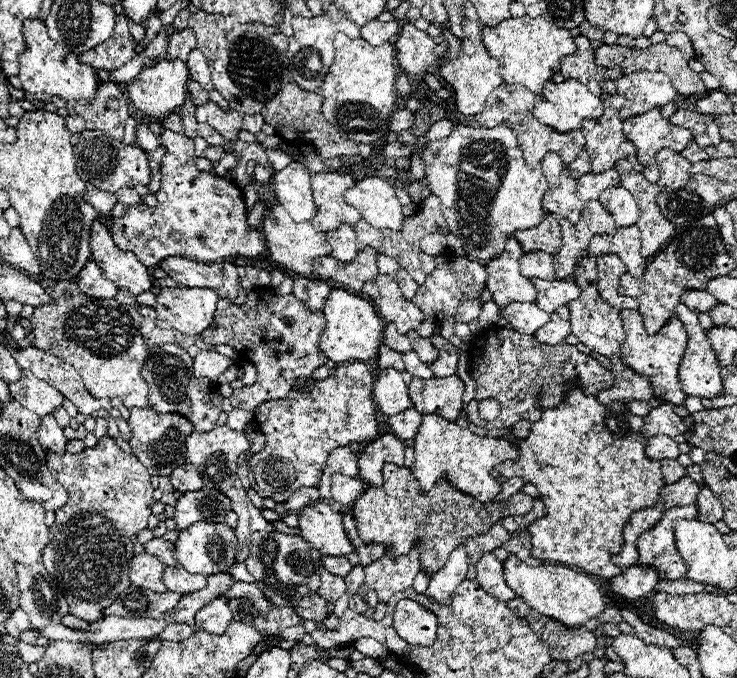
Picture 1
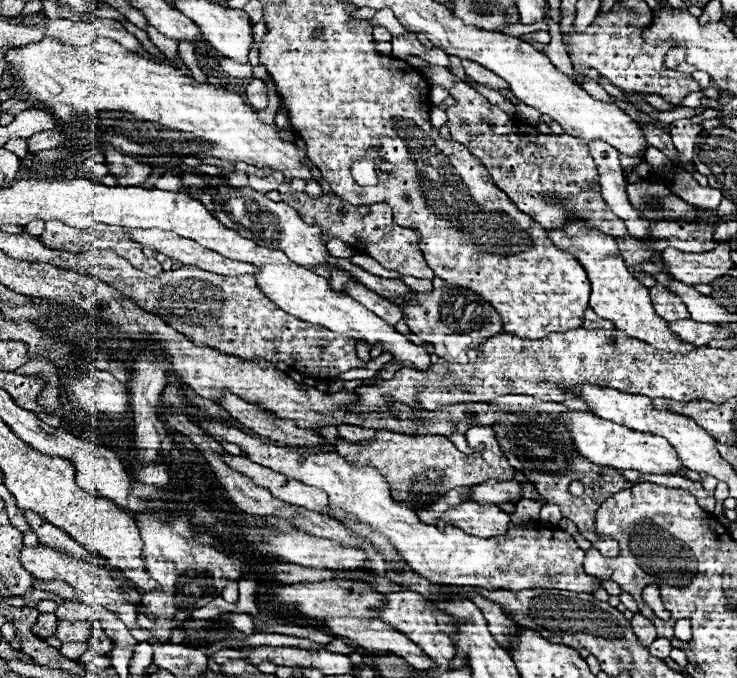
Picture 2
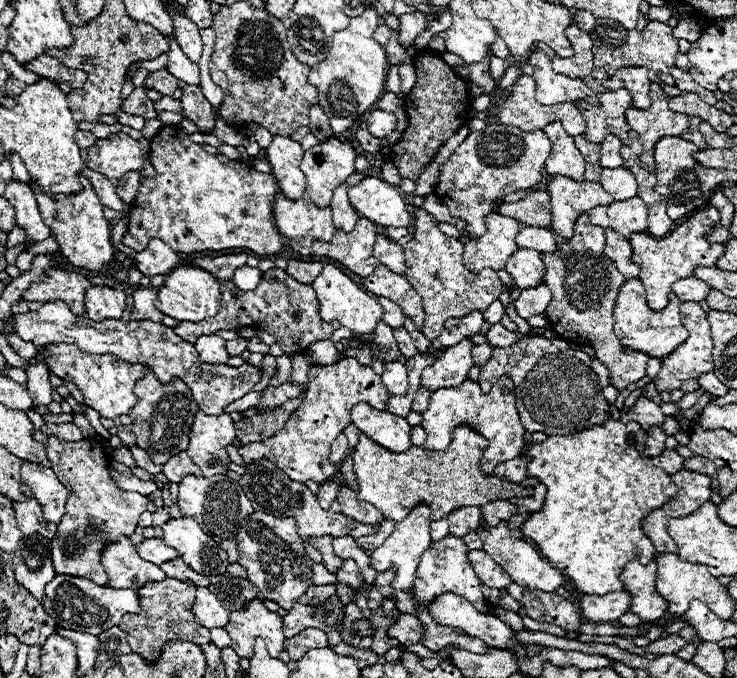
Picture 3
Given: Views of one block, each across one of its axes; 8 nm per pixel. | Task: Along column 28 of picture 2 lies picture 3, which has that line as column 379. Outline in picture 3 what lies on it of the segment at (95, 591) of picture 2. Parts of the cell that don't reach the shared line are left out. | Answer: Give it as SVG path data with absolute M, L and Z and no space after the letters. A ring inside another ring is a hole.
M418 504L406 516L406 520L402 520L394 526L394 532L386 538L386 542L370 554L370 566L376 572L384 572L384 570L394 568L396 578L392 580L392 588L394 590L408 590L414 584L414 574L416 574L418 562L420 562L420 556L428 550L430 544L432 544L432 540L430 540L430 508L424 504Z

